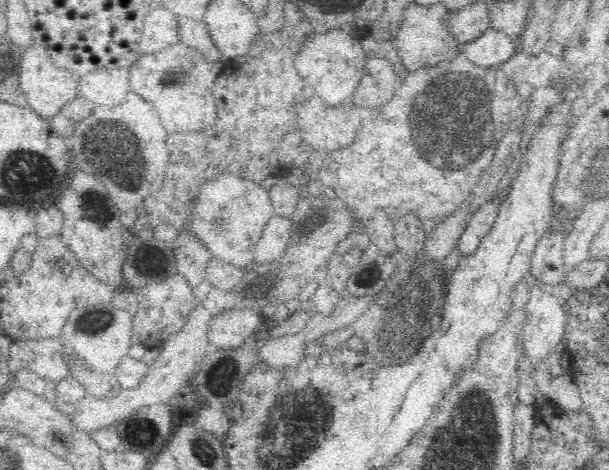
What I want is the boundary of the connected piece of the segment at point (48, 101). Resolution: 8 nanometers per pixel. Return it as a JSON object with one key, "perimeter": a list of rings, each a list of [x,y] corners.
{"perimeter":[[[56,63],[54,65],[19,65],[19,90],[26,95],[28,103],[36,109],[45,111],[44,119],[52,123],[66,104],[75,99],[78,88],[72,76]]]}

